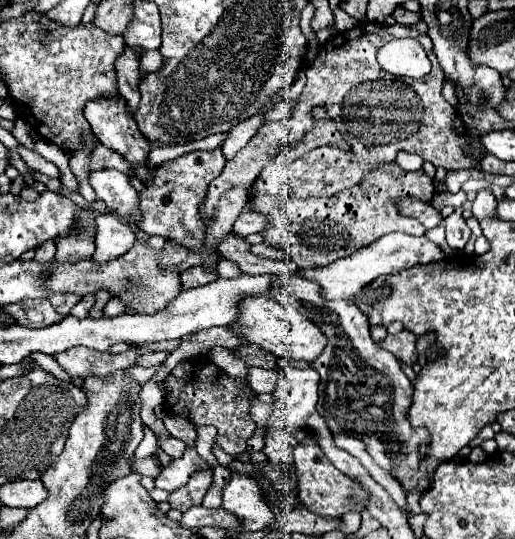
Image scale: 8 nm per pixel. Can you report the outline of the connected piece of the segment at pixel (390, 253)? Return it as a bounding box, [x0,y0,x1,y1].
[298,232,444,300]

